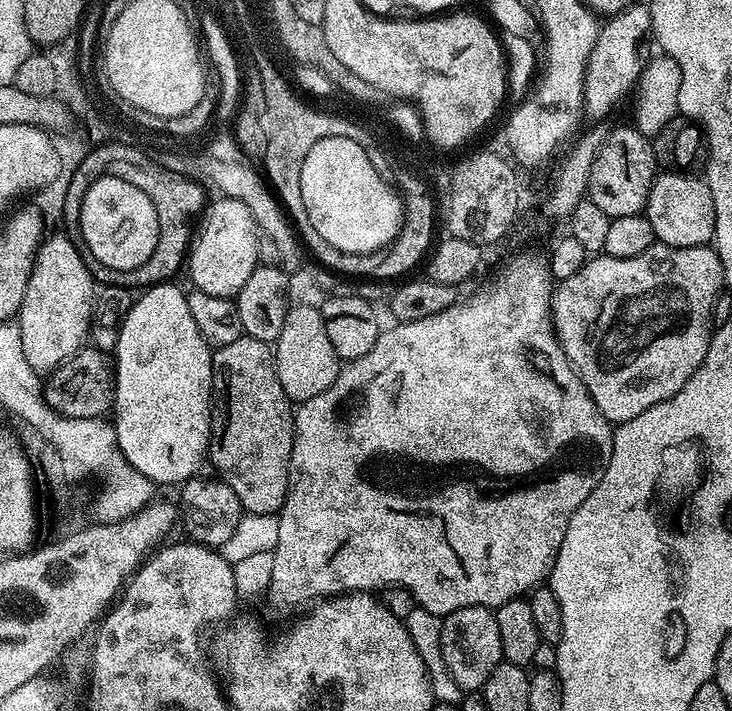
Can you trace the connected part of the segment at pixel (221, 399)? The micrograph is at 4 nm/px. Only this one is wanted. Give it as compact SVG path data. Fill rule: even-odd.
M242 335L238 342L215 349L212 354L212 437L208 439L207 459L216 467L215 475L234 490L245 513L276 514L286 502L295 433L294 404L286 390L282 390L282 382L278 382L273 345Z

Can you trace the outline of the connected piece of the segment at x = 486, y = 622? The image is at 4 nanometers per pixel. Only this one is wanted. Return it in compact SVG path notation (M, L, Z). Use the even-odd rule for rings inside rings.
M466 606L443 617L443 622L440 645L446 670L450 670L450 678L454 678L454 682L458 682L466 694L480 692L486 678L490 678L490 674L494 674L496 667L504 660L495 611L482 606Z

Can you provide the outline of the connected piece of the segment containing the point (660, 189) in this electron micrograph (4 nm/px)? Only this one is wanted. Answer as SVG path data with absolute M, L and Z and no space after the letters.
M664 170L657 175L656 179L652 182L652 189L648 195L648 206L646 209L646 215L650 226L654 226L654 234L656 235L657 241L666 246L674 246L675 248L702 248L713 243L716 235L716 215L714 214L714 198L712 197L712 191L708 185L707 179L701 178L700 180L696 176L688 176L692 174L685 174L680 170Z

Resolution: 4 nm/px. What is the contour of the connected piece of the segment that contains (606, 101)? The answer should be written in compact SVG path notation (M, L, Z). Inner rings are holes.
M634 2L621 12L609 15L608 20L599 25L594 50L590 50L590 58L584 71L584 109L583 115L592 120L604 120L616 108L616 103L624 95L635 89L643 68L649 62L650 33L652 23L647 3Z

